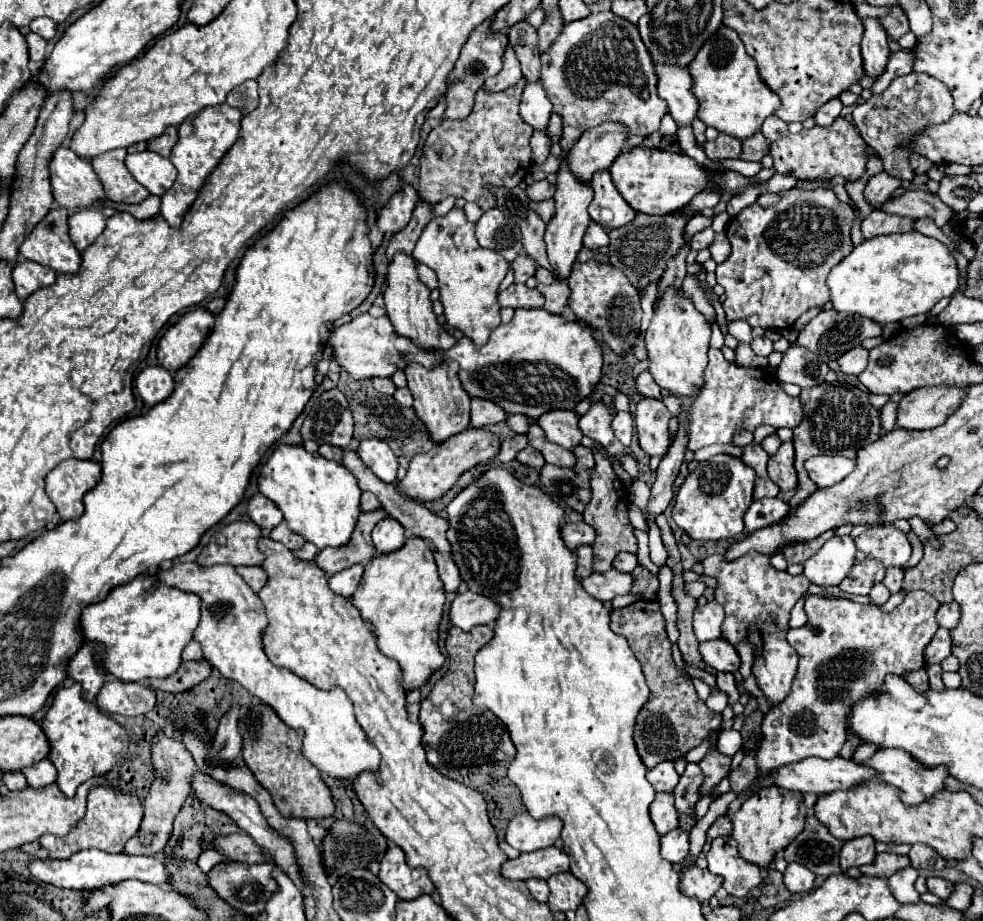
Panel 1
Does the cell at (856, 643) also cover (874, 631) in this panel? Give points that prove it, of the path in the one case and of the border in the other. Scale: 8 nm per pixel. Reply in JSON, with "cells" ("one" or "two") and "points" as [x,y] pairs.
{"cells":"one","points":[[870,635]]}

